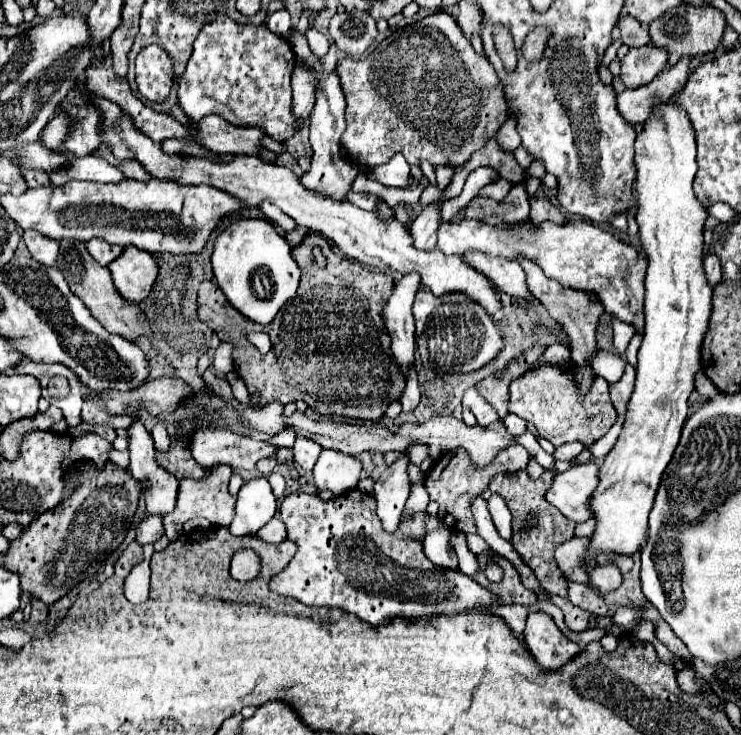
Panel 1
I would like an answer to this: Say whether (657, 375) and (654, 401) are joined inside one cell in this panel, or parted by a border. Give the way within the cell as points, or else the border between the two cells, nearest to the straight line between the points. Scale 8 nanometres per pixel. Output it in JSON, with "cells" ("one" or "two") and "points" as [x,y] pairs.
{"cells":"one","points":[[663,387]]}

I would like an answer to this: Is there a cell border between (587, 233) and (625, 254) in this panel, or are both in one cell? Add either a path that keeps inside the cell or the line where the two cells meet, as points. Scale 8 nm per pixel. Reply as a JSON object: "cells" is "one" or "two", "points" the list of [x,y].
{"cells":"one","points":[[609,239]]}

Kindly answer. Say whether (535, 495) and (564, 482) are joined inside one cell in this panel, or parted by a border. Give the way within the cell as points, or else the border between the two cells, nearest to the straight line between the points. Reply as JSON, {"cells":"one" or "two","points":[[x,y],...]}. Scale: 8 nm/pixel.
{"cells":"two","points":[[556,474],[552,487],[547,491],[547,501],[550,501],[551,505],[554,505],[565,517],[568,517],[576,524]]}

